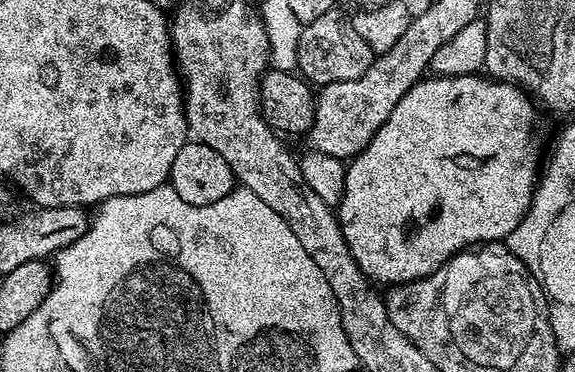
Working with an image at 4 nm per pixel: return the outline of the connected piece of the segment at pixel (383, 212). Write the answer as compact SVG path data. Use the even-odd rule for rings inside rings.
M483 74L468 76L428 75L409 89L393 106L393 114L385 118L381 130L373 134L369 146L347 164L345 190L341 202L337 205L339 225L345 242L367 279L376 285L398 286L423 280L437 271L444 262L452 260L458 252L470 250L492 242L506 241L508 234L522 222L535 197L535 186L541 175L541 160L535 149L535 108L532 97L517 84L508 84L506 80L488 78Z

